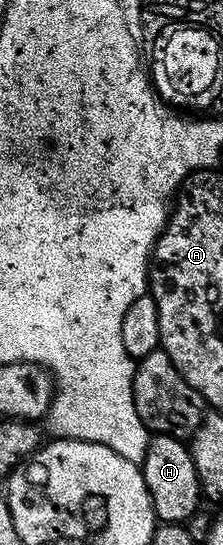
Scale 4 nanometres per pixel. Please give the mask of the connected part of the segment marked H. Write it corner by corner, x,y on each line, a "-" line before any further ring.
152,435
147,441
145,458
141,462
143,481
149,490
156,517
169,524
183,524
201,505
197,470
193,466
191,449
176,436

